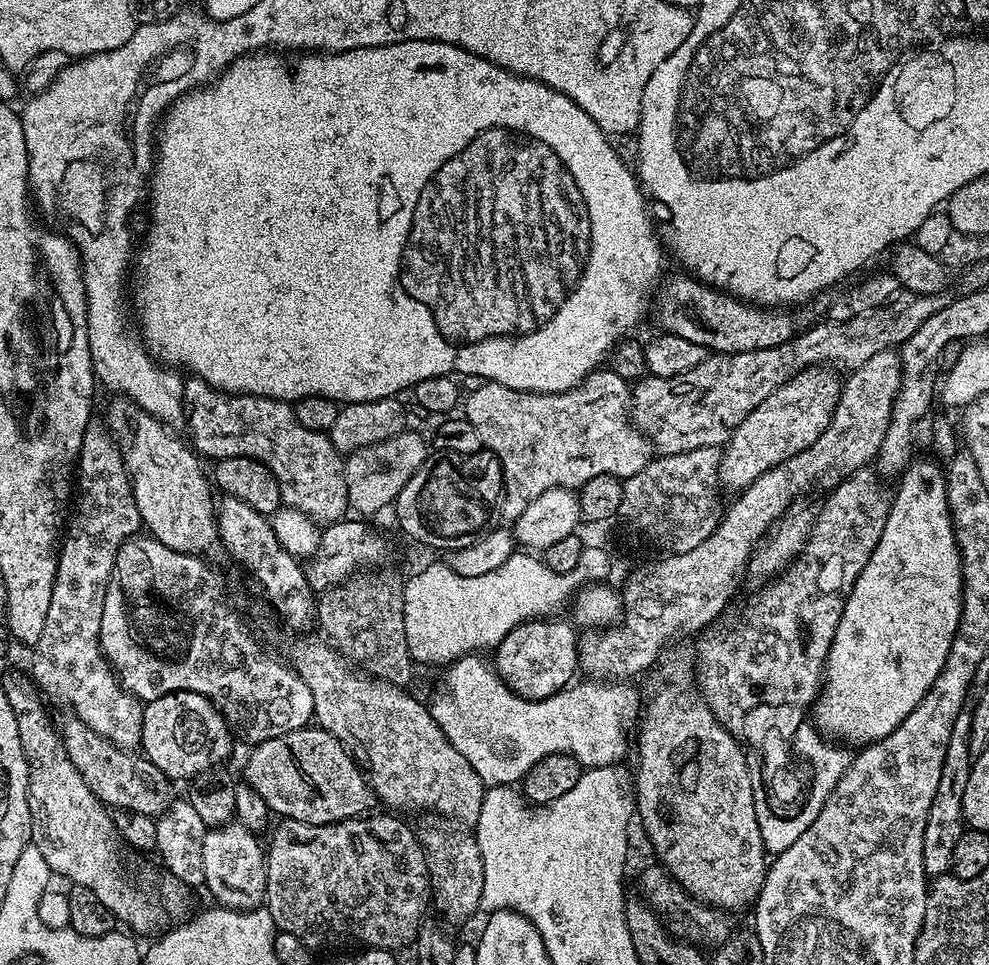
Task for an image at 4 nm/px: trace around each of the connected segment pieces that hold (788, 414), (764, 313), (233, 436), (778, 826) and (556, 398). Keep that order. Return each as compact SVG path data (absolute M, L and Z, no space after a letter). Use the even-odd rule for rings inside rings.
M824 366L806 368L792 380L787 380L774 394L770 394L770 398L766 398L766 402L758 402L758 406L754 406L754 410L750 410L750 414L746 414L744 421L733 430L732 437L722 448L720 482L725 489L743 490L749 488L754 482L754 478L766 474L766 470L786 462L794 454L814 446L814 442L818 442L818 438L822 438L826 426L830 426L832 421L836 403L840 400L842 380L835 374L837 375L835 371Z
M691 274L665 275L654 293L654 316L663 331L696 342L712 354L725 352L753 352L782 346L814 323L808 306L766 308L730 296L711 284L697 280Z
M188 378L184 380L184 402L190 409L186 416L188 432L192 435L190 444L201 457L209 456L212 462L227 456L249 456L260 460L271 470L274 478L278 478L283 507L300 511L320 526L345 519L349 506L342 454L332 444L328 433L306 430L306 426L298 423L296 409L289 401L265 396L244 396L240 392L222 392L219 388L211 388L202 379Z
M808 722L800 724L796 731L800 738L792 738L790 741L790 748L800 748L800 752L804 752L804 756L808 756L808 760L812 760L812 765L816 767L816 793L812 795L812 804L808 804L808 808L804 808L804 812L800 812L800 816L796 816L796 820L776 820L776 816L772 816L772 812L768 812L768 804L764 804L764 788L760 788L756 772L749 767L748 773L754 790L754 814L758 814L758 830L762 830L765 853L775 854L782 850L790 850L790 846L794 846L794 842L798 842L798 837L804 833L806 826L810 826L814 822L814 818L818 818L818 810L822 810L826 798L830 798L834 786L848 769L849 749L839 743L829 742L819 731L816 731L815 734L808 734L812 727L813 725Z
M597 370L584 379L577 388L571 388L565 392L519 392L518 390L510 390L501 384L493 384L491 382L477 383L477 388L473 390L463 401L462 412L463 419L470 422L470 426L474 426L474 430L478 430L478 438L481 445L487 451L493 452L500 459L500 465L504 471L504 491L502 493L502 516L505 521L515 522L522 514L522 510L526 510L526 506L530 506L530 502L534 502L534 498L538 498L538 494L542 494L551 488L570 488L579 490L583 484L590 482L590 478L598 478L598 474L610 474L611 476L619 476L621 481L629 480L634 474L638 474L638 470L642 470L653 459L654 449L644 433L636 429L630 415L630 384L629 381L621 378L617 372L611 370Z

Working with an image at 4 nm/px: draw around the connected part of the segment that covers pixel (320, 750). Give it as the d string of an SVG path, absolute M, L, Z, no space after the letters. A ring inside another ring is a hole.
M305 726L278 738L263 740L251 751L244 764L243 779L254 790L258 790L258 794L262 794L262 802L266 802L269 813L276 815L277 812L277 817L297 820L303 824L337 824L343 820L363 817L371 809L368 807L374 804L372 786L360 765L353 760L343 742L325 728Z

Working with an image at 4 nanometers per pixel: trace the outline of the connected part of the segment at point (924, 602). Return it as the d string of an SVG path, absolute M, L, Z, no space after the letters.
M913 459L907 470L900 474L898 478L900 485L896 488L896 496L894 492L894 495L891 497L888 521L882 530L882 538L878 542L874 554L870 554L870 562L866 562L862 574L858 574L854 586L850 590L848 601L842 610L842 618L838 622L838 630L834 630L834 642L830 646L828 660L824 663L822 687L814 705L814 716L816 712L814 724L825 737L831 738L836 742L843 742L848 746L853 746L852 744L856 744L855 746L875 744L876 741L890 735L912 713L914 706L918 706L918 702L922 702L922 698L930 690L930 686L934 686L934 678L938 678L938 674L950 654L950 646L954 642L954 634L960 625L962 602L964 601L964 571L960 561L960 547L952 529L952 515L948 509L944 472L941 465L939 468L935 464L937 461L935 459L932 460Z

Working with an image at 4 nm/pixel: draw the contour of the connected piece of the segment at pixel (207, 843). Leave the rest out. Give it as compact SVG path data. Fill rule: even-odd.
M235 822L205 831L202 838L203 887L208 888L219 907L253 912L265 903L268 865L262 844L256 840L259 840L257 833L246 830L246 826Z

